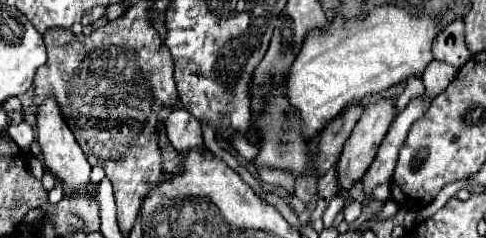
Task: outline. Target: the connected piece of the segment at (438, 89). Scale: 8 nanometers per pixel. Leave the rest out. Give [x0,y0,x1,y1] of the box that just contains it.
[422,60,458,99]

